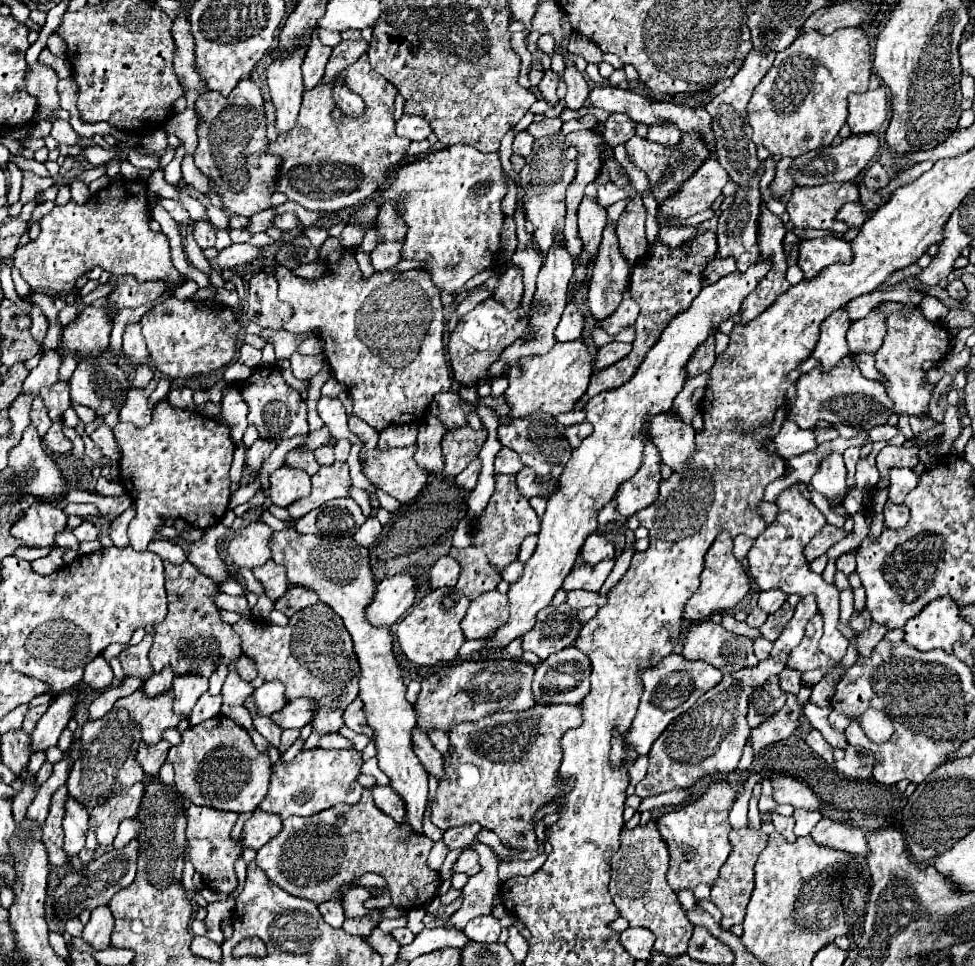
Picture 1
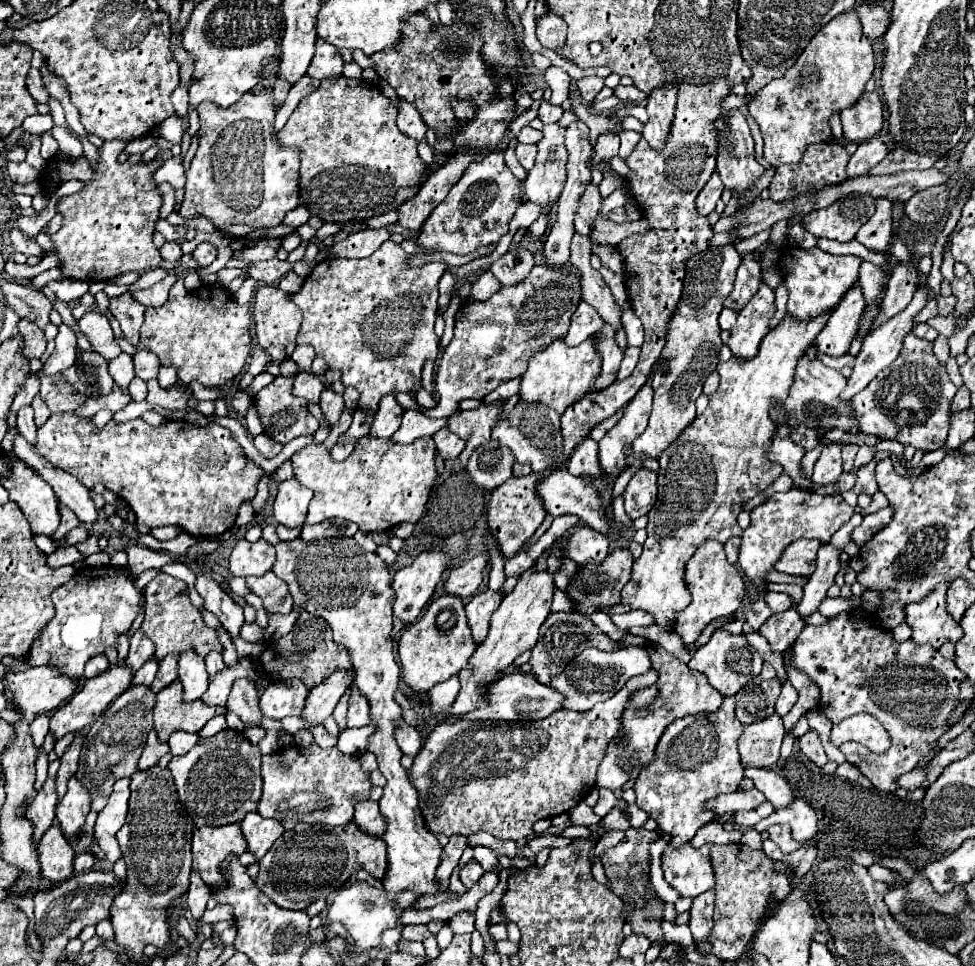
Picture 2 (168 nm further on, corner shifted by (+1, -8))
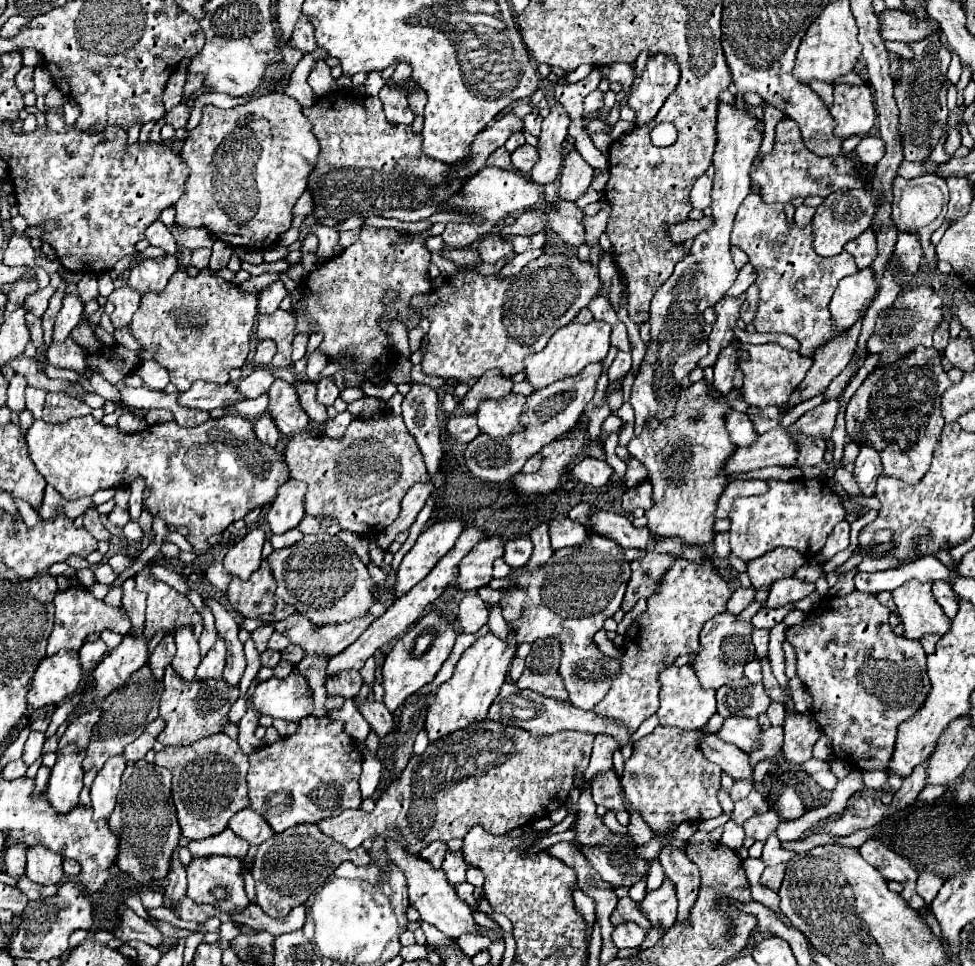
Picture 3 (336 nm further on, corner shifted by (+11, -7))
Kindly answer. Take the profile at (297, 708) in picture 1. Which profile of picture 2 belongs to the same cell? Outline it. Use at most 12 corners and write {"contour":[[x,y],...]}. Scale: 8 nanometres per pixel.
{"contour":[[336,670],[310,690],[302,718],[324,722],[352,686],[354,670]]}

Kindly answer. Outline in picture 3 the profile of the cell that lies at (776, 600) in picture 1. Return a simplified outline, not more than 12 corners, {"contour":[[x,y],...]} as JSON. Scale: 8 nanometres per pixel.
{"contour":[[794,577],[770,587],[766,607],[778,609],[808,597],[816,589]]}

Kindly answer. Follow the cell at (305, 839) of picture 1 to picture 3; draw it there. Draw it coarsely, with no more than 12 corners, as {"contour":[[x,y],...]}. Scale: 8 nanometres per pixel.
{"contour":[[316,823],[258,847],[256,901],[270,917],[306,903],[342,861],[368,865]]}

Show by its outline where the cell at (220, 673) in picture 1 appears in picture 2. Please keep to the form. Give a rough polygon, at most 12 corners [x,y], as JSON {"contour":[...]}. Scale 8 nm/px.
{"contour":[[210,652],[206,658],[208,674],[224,668],[222,654]]}

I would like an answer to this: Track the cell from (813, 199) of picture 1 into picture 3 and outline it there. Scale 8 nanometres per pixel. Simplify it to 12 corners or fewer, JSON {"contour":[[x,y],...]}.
{"contour":[[868,189],[834,191],[812,217],[814,251],[832,257],[874,217]]}

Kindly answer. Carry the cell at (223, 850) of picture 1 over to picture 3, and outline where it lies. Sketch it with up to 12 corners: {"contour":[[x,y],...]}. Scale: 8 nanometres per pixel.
{"contour":[[224,829],[188,841],[194,859],[228,855],[244,859],[248,843]]}

